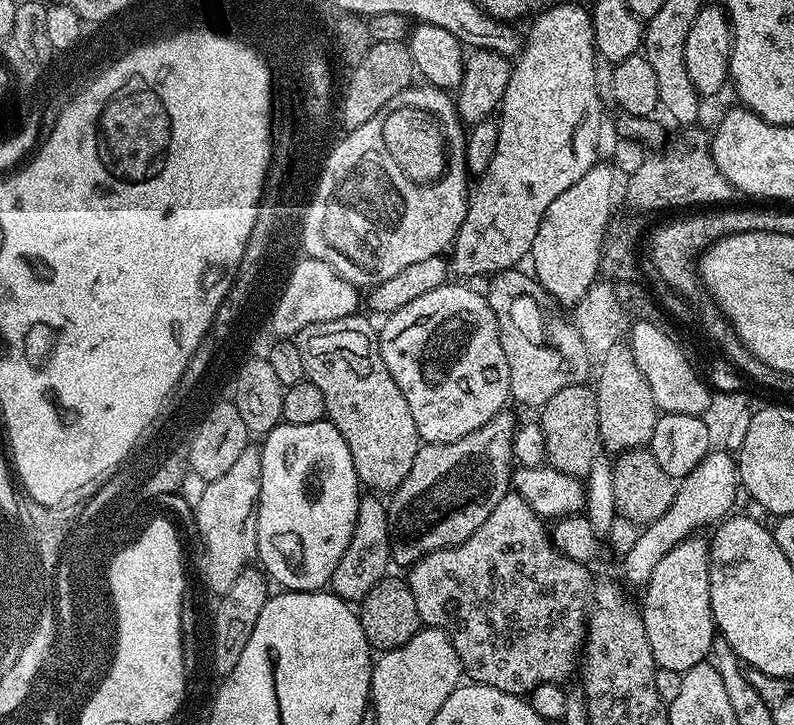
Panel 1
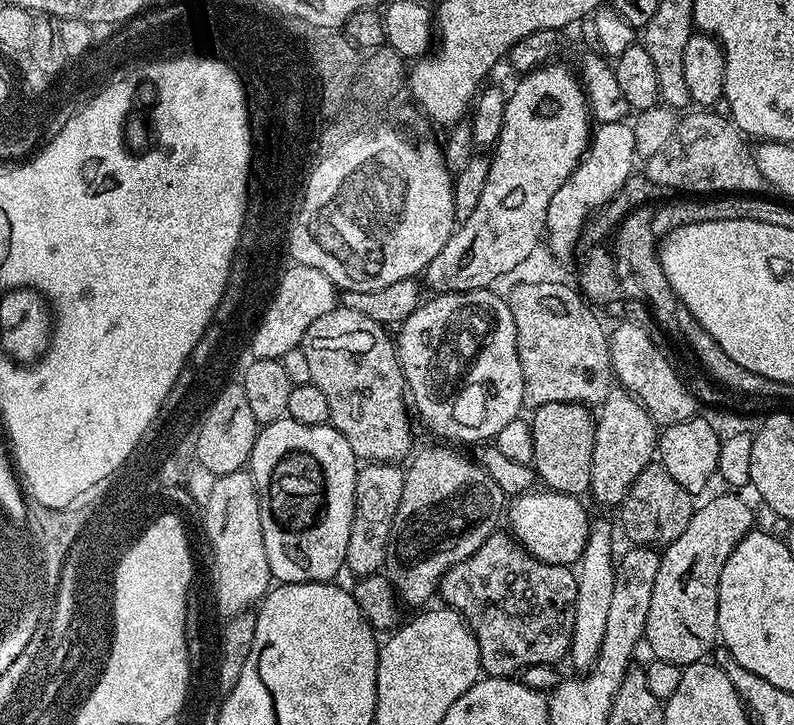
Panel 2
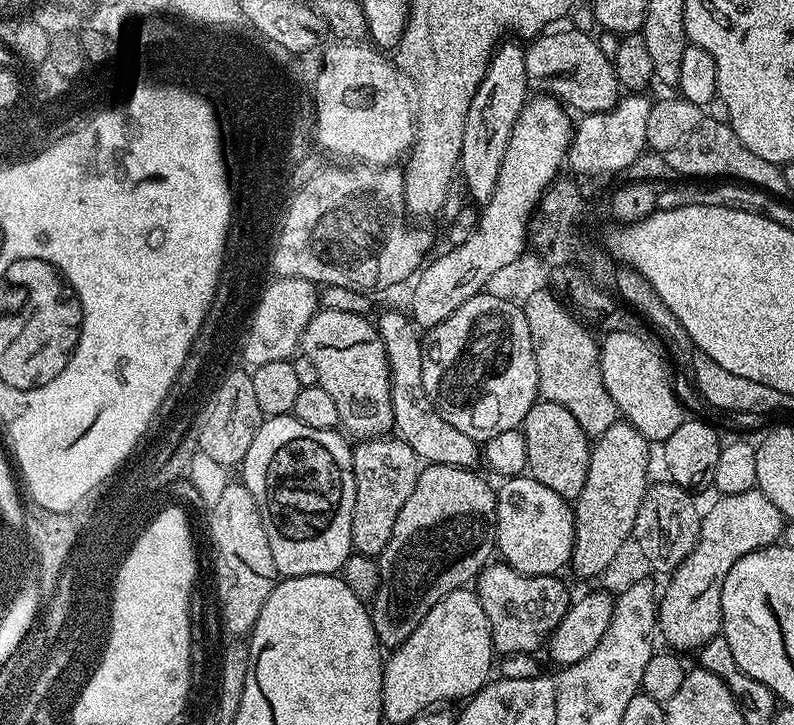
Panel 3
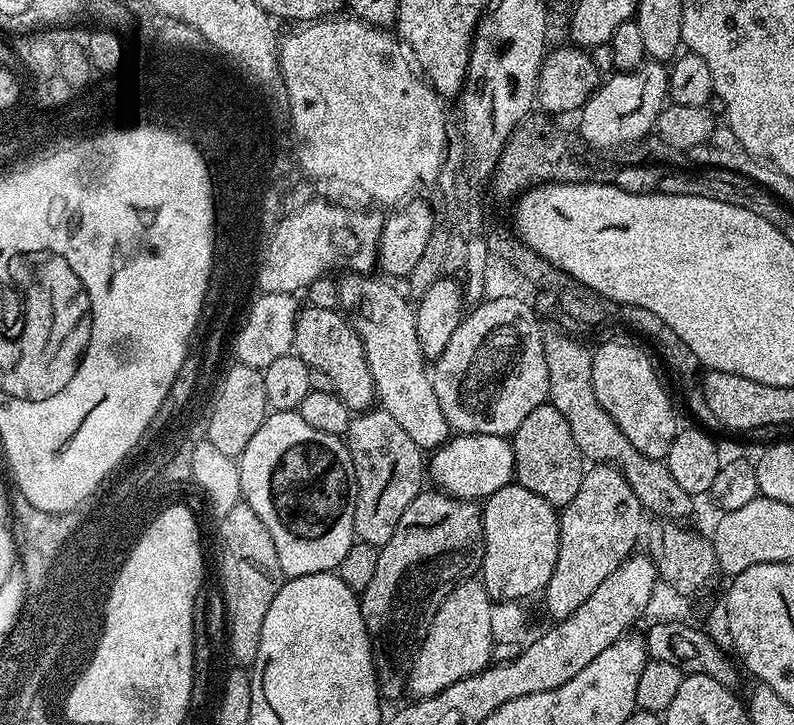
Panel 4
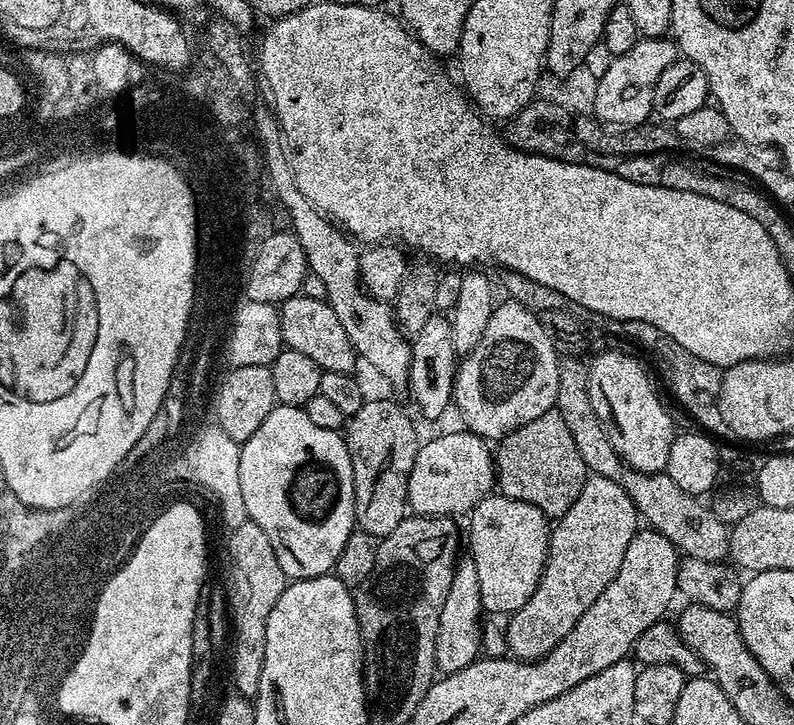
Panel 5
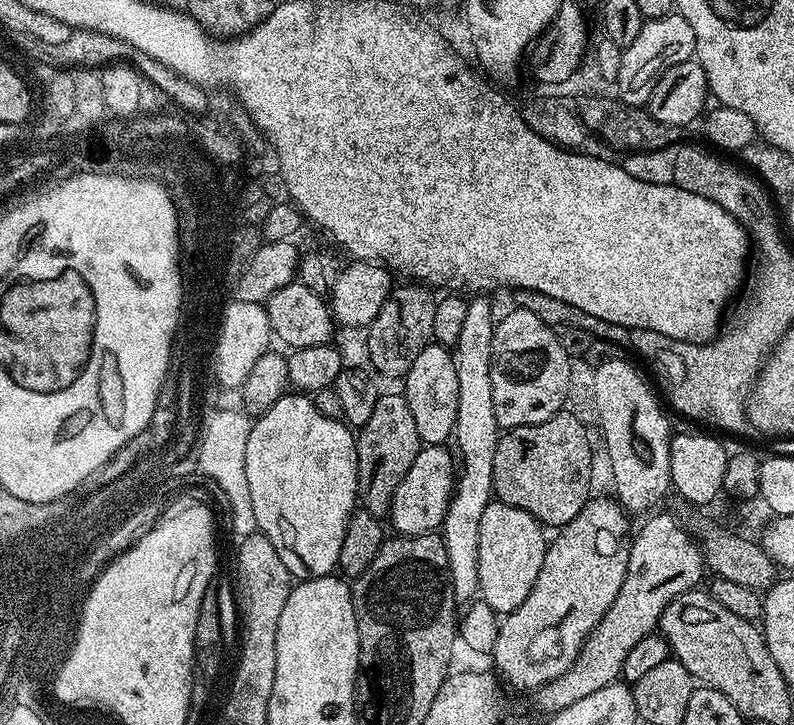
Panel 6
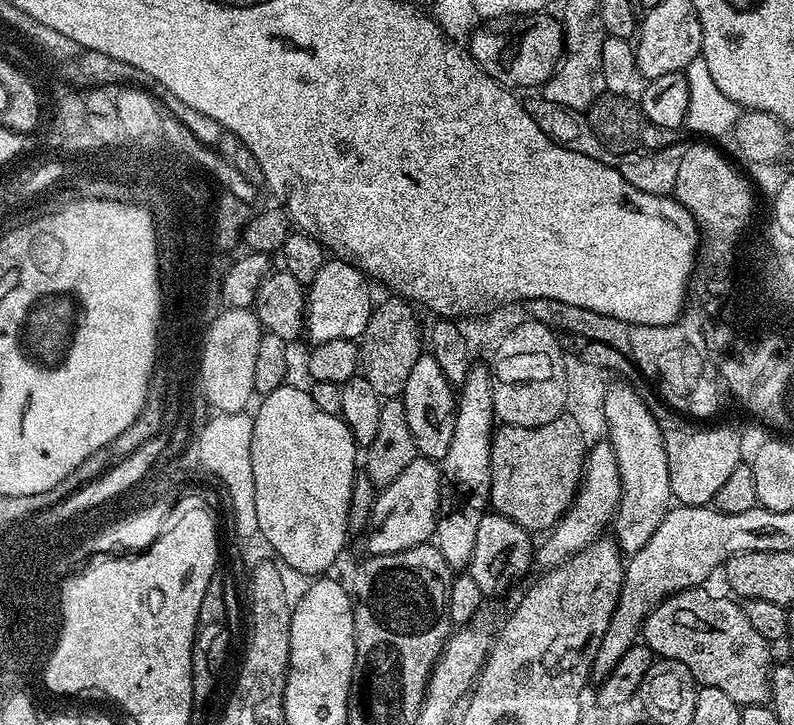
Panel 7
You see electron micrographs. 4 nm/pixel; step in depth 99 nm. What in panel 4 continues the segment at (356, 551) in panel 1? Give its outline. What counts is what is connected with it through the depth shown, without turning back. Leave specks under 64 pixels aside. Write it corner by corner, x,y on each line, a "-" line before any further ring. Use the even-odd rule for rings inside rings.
379,406
353,415
346,437
350,462
356,479
354,506
355,539
379,548
394,534
406,506
414,502
426,484
426,456
410,439
410,434
398,426
398,421

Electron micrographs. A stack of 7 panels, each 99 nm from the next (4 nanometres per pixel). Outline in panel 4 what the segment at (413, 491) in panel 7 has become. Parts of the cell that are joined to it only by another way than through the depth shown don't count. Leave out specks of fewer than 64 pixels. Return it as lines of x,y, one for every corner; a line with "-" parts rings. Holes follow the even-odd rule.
465,432
449,438
441,448
431,453
426,464
426,472
433,485
439,486
450,496
457,496
459,500
480,502
494,490
502,490
502,486
513,483
514,450
509,437
494,434
474,434

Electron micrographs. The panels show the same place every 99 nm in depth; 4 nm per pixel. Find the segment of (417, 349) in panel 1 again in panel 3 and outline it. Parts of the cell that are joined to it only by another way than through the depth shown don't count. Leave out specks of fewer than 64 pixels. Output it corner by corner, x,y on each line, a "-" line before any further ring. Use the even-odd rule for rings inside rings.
487,291
462,302
450,318
430,329
422,344
420,365
422,386
428,401
436,407
438,414
442,414
442,418
446,418
446,422
450,422
450,426
454,426
454,430
462,430
462,434
477,442
520,428
530,406
538,399
538,366
534,362
534,346
524,309
515,300
494,297

